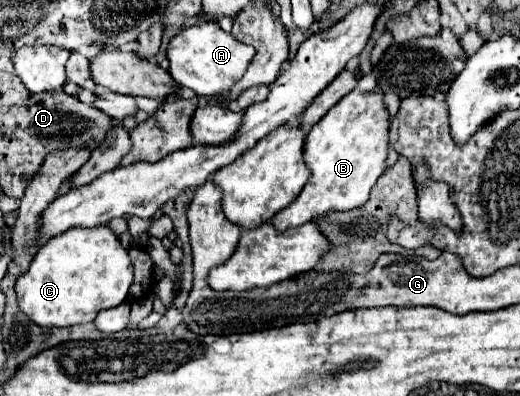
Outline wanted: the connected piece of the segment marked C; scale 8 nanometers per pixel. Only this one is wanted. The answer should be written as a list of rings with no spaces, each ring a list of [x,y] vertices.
[[[107,225],[93,229],[77,227],[41,245],[27,273],[17,279],[17,301],[19,309],[43,327],[85,325],[97,317],[97,329],[103,333],[115,333],[125,329],[129,323],[131,305],[125,299],[131,283],[133,263],[119,241],[119,235]]]

